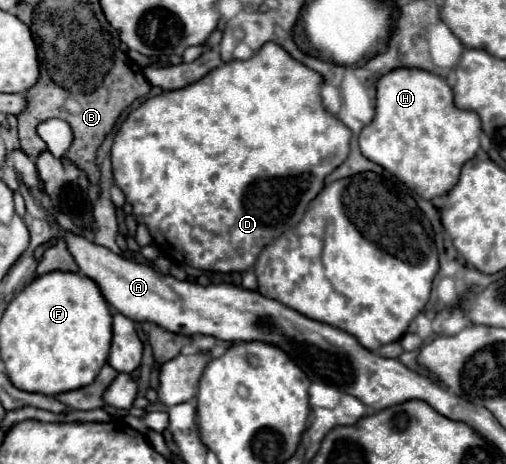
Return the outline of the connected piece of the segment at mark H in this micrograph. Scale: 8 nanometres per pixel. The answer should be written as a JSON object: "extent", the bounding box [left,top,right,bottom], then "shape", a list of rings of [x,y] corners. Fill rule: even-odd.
{"extent":[359,67,483,199],"shape":[[[399,67],[379,79],[375,119],[363,127],[359,135],[359,147],[367,159],[395,173],[397,179],[401,179],[409,189],[417,191],[423,199],[433,199],[437,195],[445,195],[457,185],[463,163],[473,159],[481,149],[481,133],[483,129],[479,115],[475,111],[459,109],[455,105],[453,89],[443,77],[425,69]]]}

